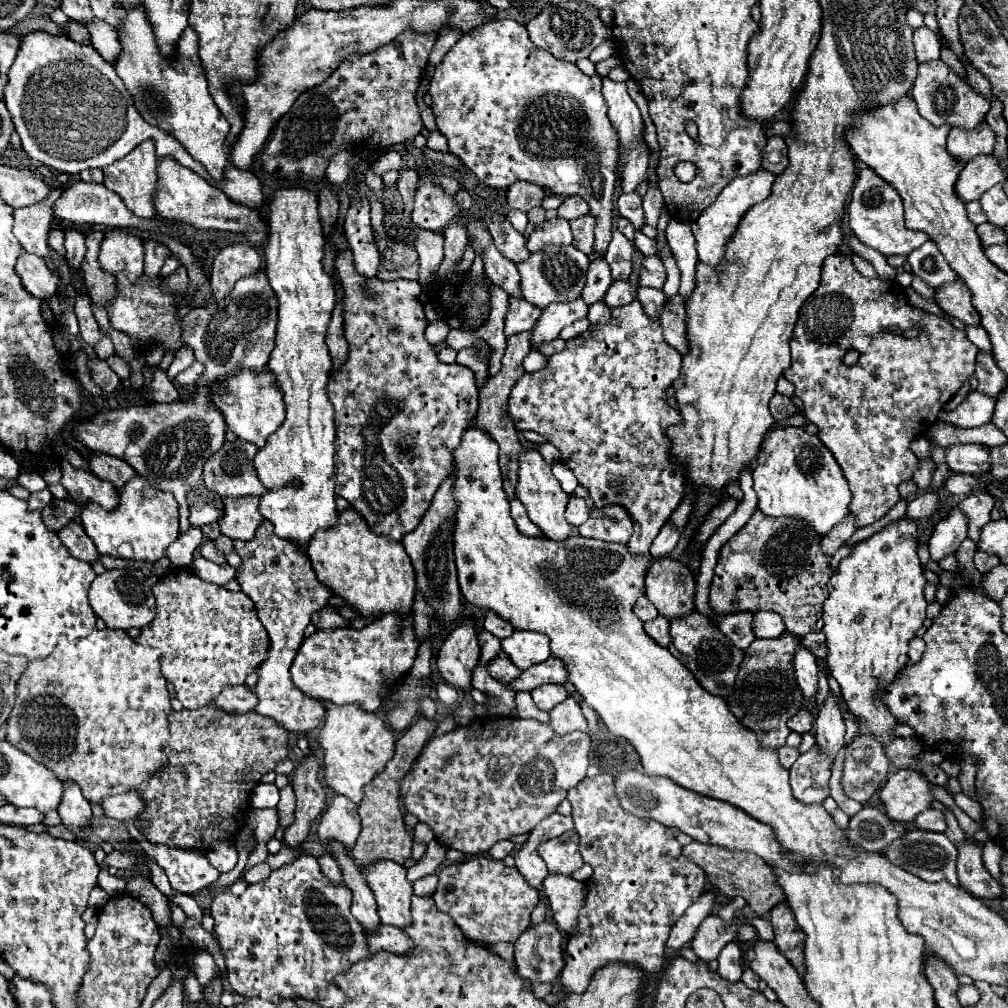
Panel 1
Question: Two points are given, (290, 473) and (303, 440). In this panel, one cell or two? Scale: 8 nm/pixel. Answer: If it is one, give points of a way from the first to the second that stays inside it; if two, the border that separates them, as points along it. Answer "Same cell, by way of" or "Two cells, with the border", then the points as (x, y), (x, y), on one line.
Same cell, by way of (296, 436), (303, 436)

